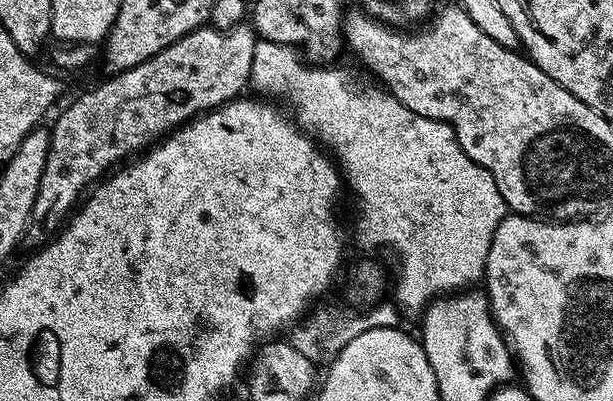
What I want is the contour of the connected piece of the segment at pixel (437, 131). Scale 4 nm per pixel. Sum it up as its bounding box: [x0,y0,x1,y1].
[250,39,509,313]

